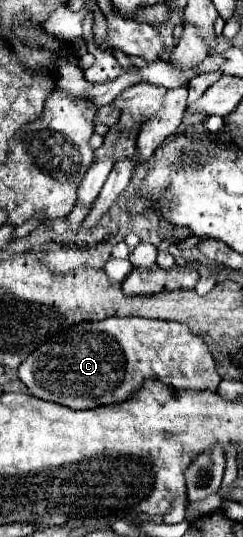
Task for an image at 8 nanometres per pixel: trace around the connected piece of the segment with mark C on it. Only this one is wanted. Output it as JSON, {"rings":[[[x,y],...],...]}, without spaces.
{"rings":[[[117,316],[101,322],[79,322],[65,334],[57,334],[19,364],[17,376],[29,394],[73,410],[123,402],[147,378],[165,376],[165,384],[177,390],[213,392],[221,382],[207,344],[185,324]]]}

